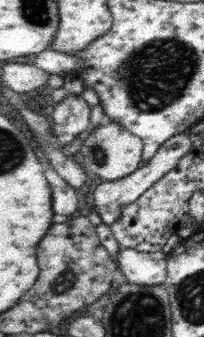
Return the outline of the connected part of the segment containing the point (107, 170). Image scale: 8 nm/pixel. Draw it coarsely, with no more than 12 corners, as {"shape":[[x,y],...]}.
{"shape":[[115,122],[84,139],[80,165],[110,182],[142,167],[144,142]]}

